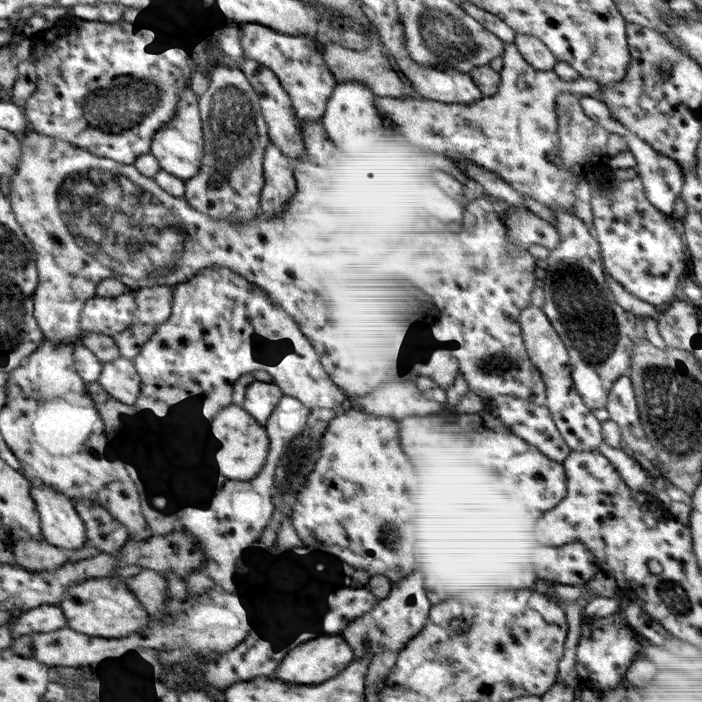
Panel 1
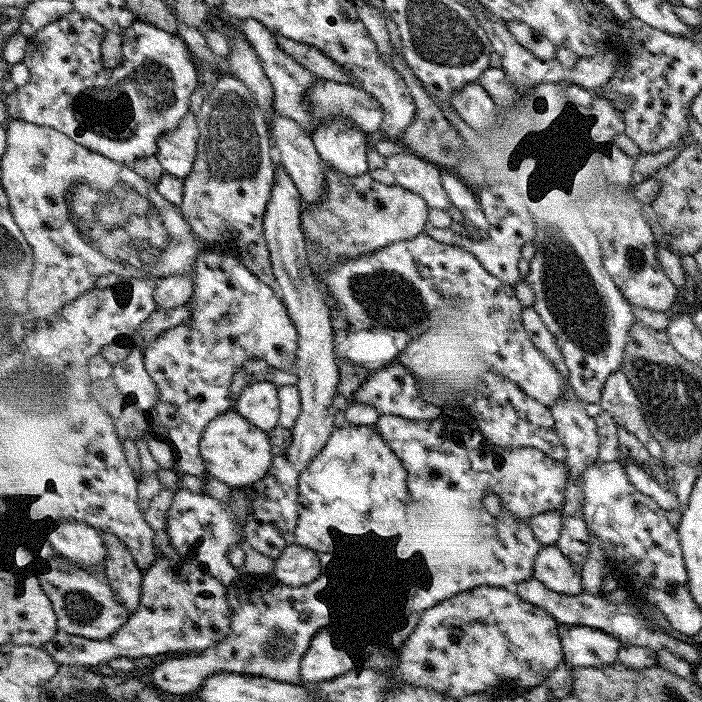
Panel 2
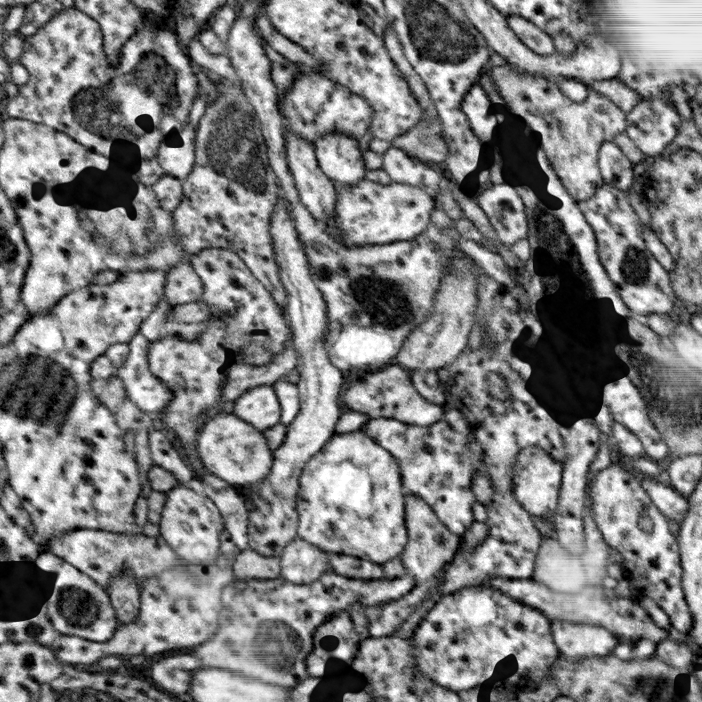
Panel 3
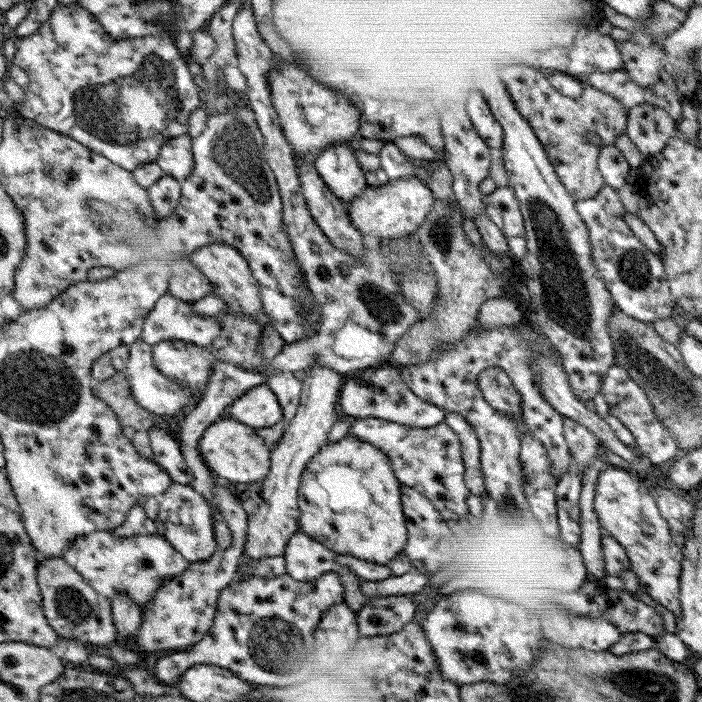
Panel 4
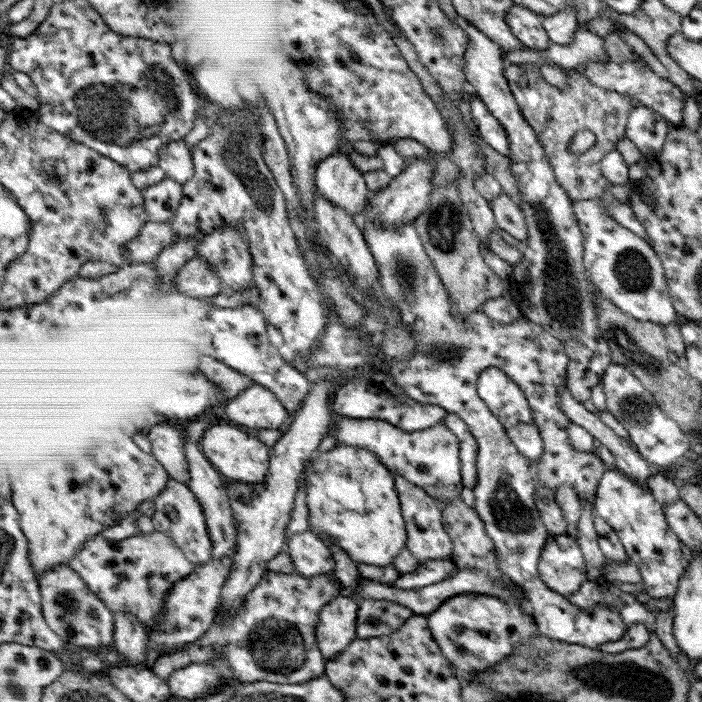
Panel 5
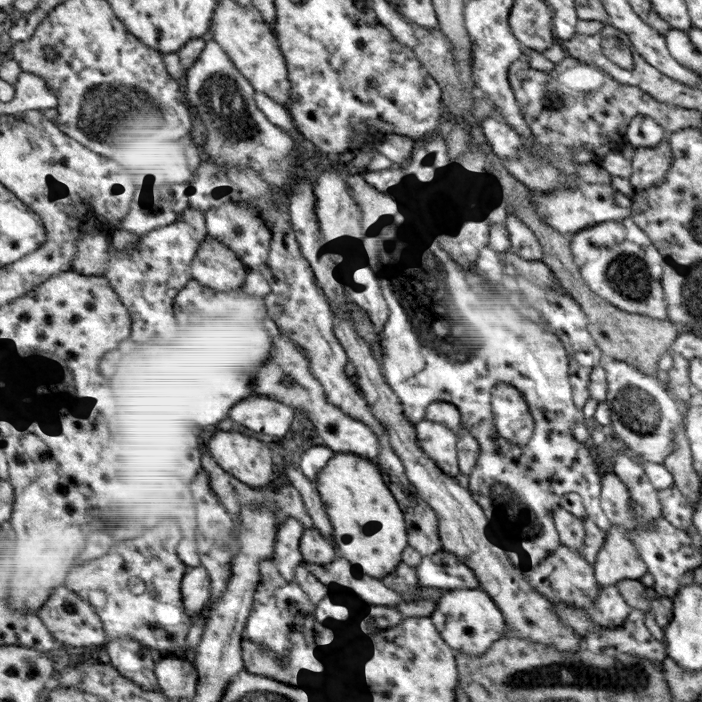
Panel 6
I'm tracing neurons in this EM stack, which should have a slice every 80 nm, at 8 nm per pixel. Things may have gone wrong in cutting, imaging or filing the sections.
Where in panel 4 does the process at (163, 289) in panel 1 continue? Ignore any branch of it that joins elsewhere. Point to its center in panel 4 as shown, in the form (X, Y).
(189, 284)

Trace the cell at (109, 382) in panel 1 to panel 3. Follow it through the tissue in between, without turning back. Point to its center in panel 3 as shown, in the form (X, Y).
(145, 389)

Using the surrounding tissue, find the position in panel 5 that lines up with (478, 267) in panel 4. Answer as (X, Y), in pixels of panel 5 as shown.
(478, 267)

